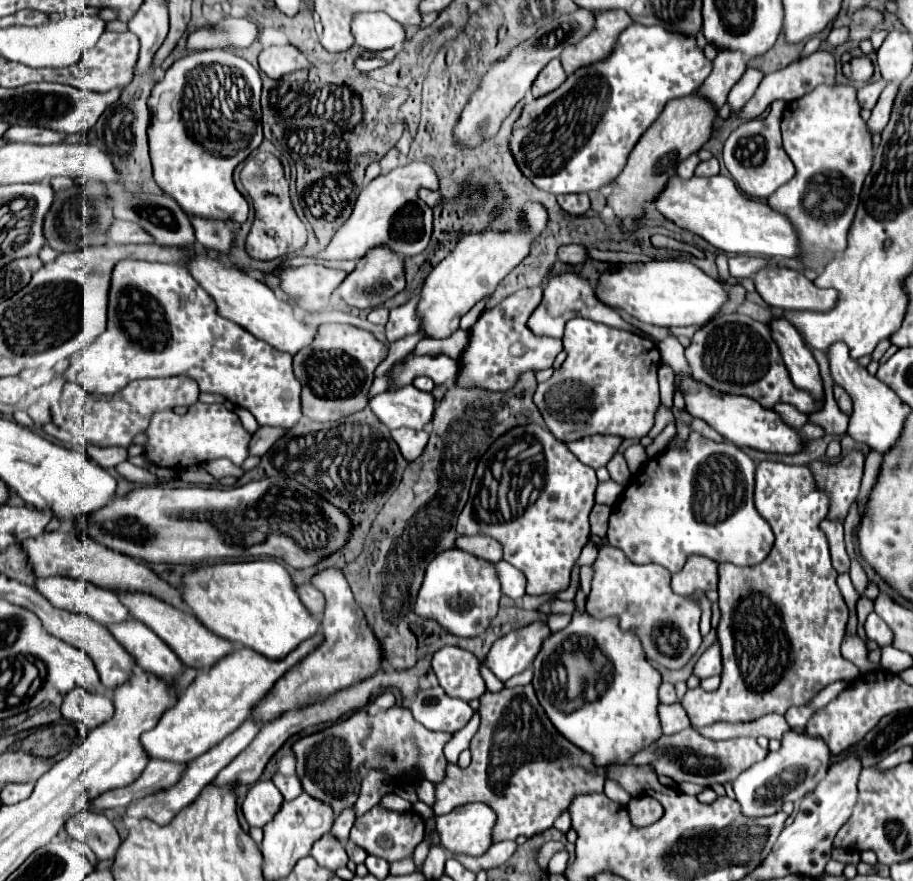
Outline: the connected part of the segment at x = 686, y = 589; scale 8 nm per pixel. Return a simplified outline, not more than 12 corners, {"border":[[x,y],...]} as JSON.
{"border":[[687,557],[671,575],[679,595],[717,589],[717,563]]}

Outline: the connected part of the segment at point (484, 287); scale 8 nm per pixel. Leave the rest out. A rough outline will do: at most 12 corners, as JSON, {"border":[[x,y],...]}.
{"border":[[527,201],[519,227],[463,235],[431,271],[419,301],[431,339],[459,319],[529,253],[547,229]]}

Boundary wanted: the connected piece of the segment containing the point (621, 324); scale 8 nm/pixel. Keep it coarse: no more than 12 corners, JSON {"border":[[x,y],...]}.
{"border":[[551,277],[529,317],[535,335],[561,339],[565,323],[583,317],[631,331],[603,305],[589,281]]}

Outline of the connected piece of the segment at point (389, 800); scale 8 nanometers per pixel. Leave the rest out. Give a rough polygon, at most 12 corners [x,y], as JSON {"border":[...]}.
{"border":[[395,793],[384,796],[379,802],[385,809],[400,812],[412,809],[410,802]]}

